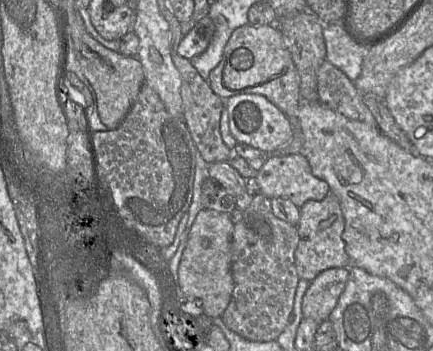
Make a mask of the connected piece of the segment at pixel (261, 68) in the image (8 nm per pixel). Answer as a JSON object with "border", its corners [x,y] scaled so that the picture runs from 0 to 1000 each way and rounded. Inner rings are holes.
{"border":[[[568,68],[543,83],[520,131],[508,179],[487,202],[480,234],[490,256],[517,285],[554,268],[612,274],[663,330],[677,368],[674,399],[663,413],[626,433],[624,442],[697,439],[702,387],[688,333],[693,308],[693,219],[654,100],[637,71],[584,74]]]}

